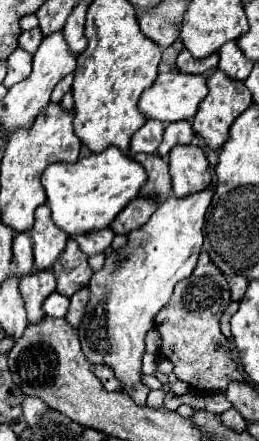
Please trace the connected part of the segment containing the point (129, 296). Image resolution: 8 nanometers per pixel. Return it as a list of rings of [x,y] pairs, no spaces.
[[[205,189],[185,199],[171,195],[165,203],[159,203],[145,227],[131,231],[127,243],[105,257],[105,265],[93,273],[87,285],[91,297],[79,325],[81,349],[93,365],[107,365],[113,369],[115,377],[121,381],[123,393],[129,395],[135,405],[145,405],[149,393],[149,387],[141,381],[145,333],[153,327],[161,307],[169,303],[173,287],[181,279],[187,279],[197,265],[211,195],[213,189]]]

